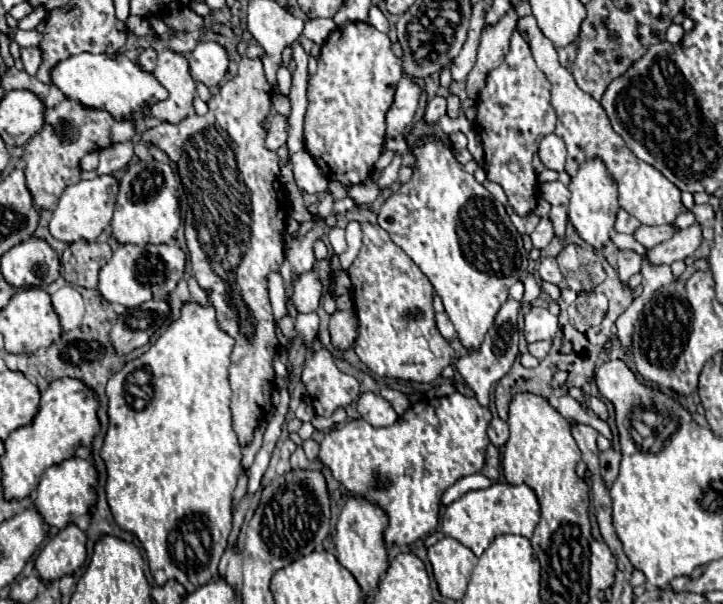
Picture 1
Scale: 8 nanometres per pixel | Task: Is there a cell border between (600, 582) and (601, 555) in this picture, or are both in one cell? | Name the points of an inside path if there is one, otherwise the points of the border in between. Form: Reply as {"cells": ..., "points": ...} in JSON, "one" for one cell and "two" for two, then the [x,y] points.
{"cells":"one","points":[[603,569]]}

